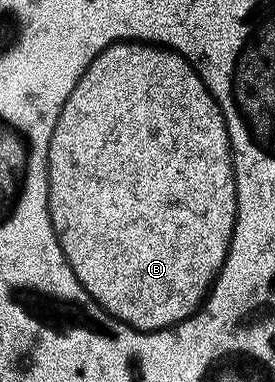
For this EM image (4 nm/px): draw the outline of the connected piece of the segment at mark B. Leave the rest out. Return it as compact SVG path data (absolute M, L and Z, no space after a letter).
M121 40L117 44L109 45L81 74L77 86L73 86L73 94L65 98L65 106L61 106L61 114L57 118L57 126L53 126L53 138L49 138L49 158L47 159L47 205L49 206L49 218L53 222L53 230L57 234L57 242L61 242L61 250L73 270L77 274L77 282L85 286L85 290L91 299L106 310L113 318L117 318L121 323L128 324L138 332L160 332L162 328L171 328L175 324L181 323L194 313L198 312L203 301L206 300L211 286L214 284L219 272L223 269L223 263L227 257L227 251L233 238L235 229L235 211L237 210L237 198L235 197L235 163L231 161L231 139L227 133L227 123L223 117L223 111L219 108L219 103L213 98L213 94L207 89L207 83L197 74L197 70L190 64L180 52L175 52L172 48L165 48L158 44L144 44L138 40Z

